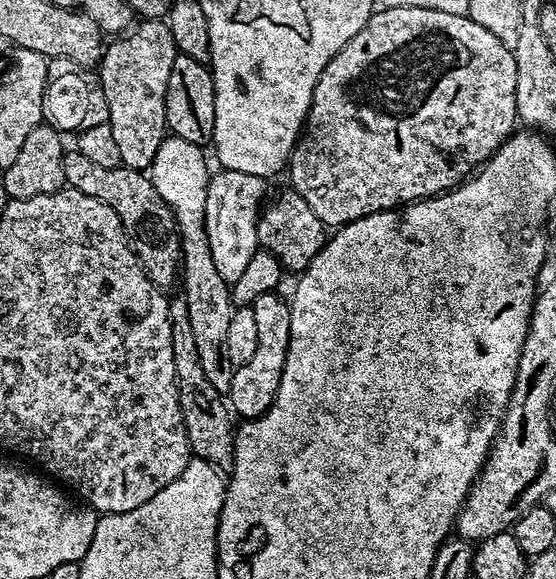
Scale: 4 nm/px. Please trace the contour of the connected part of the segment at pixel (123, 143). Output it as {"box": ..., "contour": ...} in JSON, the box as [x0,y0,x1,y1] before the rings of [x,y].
{"box":[98,19,178,171],"contour":[[[144,19],[135,27],[129,28],[123,35],[104,50],[104,58],[98,66],[98,76],[102,83],[102,91],[108,104],[108,126],[114,131],[114,139],[118,143],[118,151],[122,151],[121,166],[126,169],[148,171],[154,163],[155,152],[166,138],[166,87],[170,83],[170,71],[174,67],[174,59],[178,55],[174,35],[170,27],[160,19]]]}

